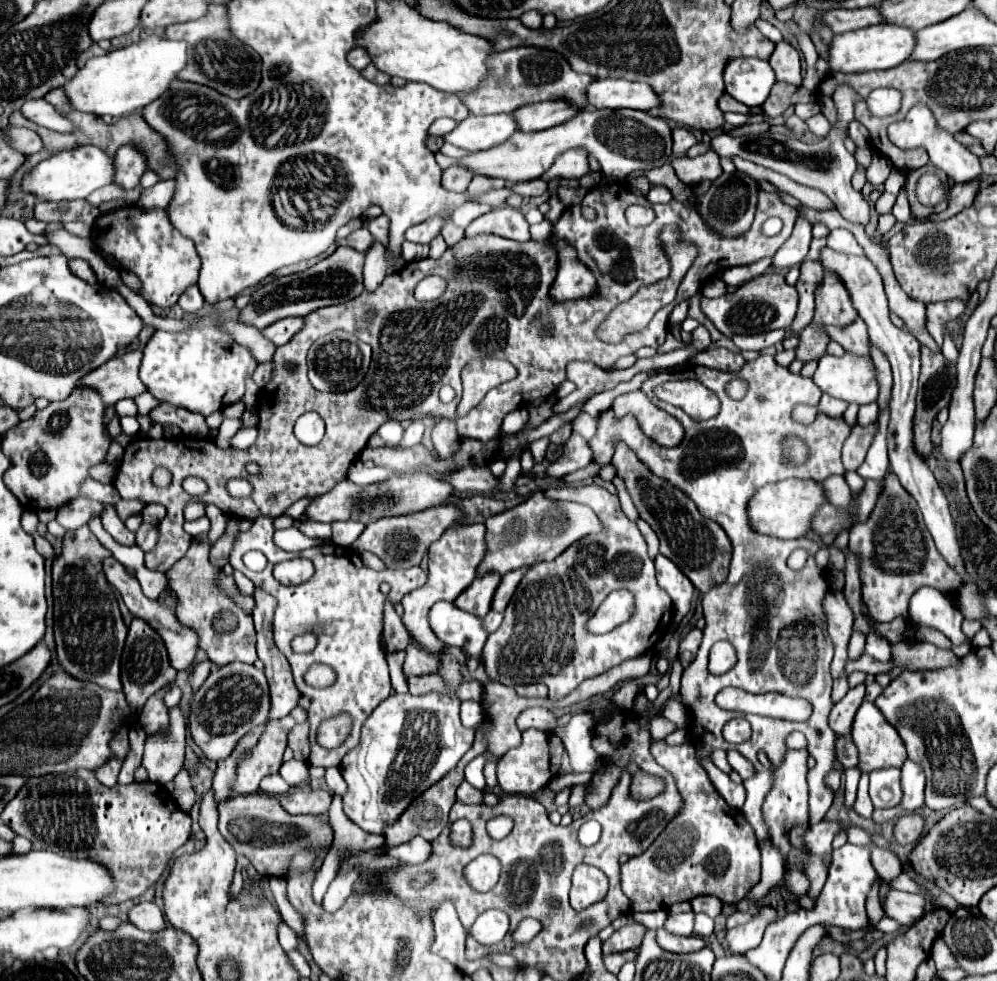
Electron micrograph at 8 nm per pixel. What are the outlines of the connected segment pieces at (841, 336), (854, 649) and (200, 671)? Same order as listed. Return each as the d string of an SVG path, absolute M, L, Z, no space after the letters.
M857 318L855 322L851 322L849 326L827 326L825 328L827 336L837 340L845 350L851 350L853 354L861 354L861 356L869 356L869 336L867 336L867 328L865 322L861 322L861 318Z
M853 632L851 636L851 642L849 642L849 658L857 658L863 654L863 648L865 648L865 634L861 632Z
M199 662L199 664L193 666L191 676L189 676L193 692L197 692L197 690L203 686L203 682L207 680L207 676L209 676L209 672L211 672L211 666L213 666L211 662Z

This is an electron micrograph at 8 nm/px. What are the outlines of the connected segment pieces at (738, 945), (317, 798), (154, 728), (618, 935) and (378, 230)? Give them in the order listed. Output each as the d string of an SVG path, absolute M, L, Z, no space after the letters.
M761 908L761 912L747 924L737 926L733 930L725 932L725 942L727 942L727 952L729 956L733 954L741 954L747 952L755 946L761 944L763 938L763 930L767 928L767 924L775 918L775 910L771 908Z
M305 788L305 792L291 790L279 796L279 804L289 814L323 814L331 804L331 792L311 788Z
M173 684L161 688L145 703L139 722L147 734L155 734L155 732L161 732L161 730L167 728L169 716L167 716L167 706L165 706L164 698L171 688L173 688Z
M633 922L629 926L619 928L617 932L613 932L613 936L609 940L603 942L603 954L611 954L611 952L623 952L623 950L635 950L645 936L647 928L639 922Z
M379 216L375 220L369 222L369 232L373 234L373 238L381 244L387 244L387 232L389 232L389 220L387 216Z

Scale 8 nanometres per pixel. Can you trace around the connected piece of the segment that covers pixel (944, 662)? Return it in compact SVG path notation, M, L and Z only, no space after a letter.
M897 642L891 650L893 664L899 670L933 670L933 668L947 668L957 666L961 658L957 658L953 652L941 650L935 644L929 642L917 642L911 648L907 648L903 642Z

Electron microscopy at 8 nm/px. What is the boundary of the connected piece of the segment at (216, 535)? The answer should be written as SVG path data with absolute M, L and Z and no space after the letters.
M207 504L205 506L205 514L207 514L207 518L209 518L211 523L208 540L212 547L225 531L226 514L219 510L217 506L213 506L213 504Z

